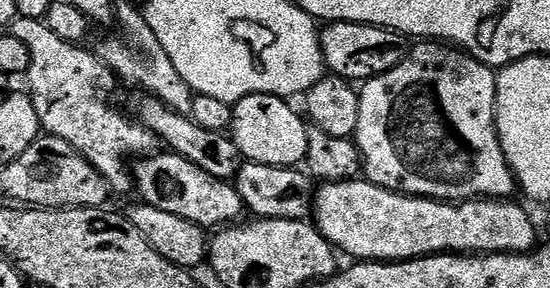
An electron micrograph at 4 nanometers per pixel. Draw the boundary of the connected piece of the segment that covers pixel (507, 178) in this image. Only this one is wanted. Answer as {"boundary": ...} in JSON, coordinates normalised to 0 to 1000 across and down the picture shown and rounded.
{"boundary":[[[762,149],[755,174],[742,181],[729,222],[722,233],[715,233],[707,247],[700,247],[689,267],[676,267],[675,278],[658,285],[653,309],[653,410],[649,413],[649,441],[645,444],[645,472],[642,479],[645,503],[653,517],[653,552],[656,563],[656,601],[665,625],[678,632],[682,642],[689,642],[696,656],[716,656],[722,670],[736,670],[742,684],[782,684],[785,698],[816,698],[822,705],[833,705],[838,698],[860,698],[865,691],[922,691],[931,681],[929,667],[938,667],[940,632],[936,625],[935,601],[929,597],[929,583],[922,573],[922,556],[915,535],[915,514],[907,493],[907,462],[900,448],[900,271],[902,257],[896,250],[895,229],[876,226],[865,198],[851,191],[844,174],[833,163],[822,163],[813,149]]]}

